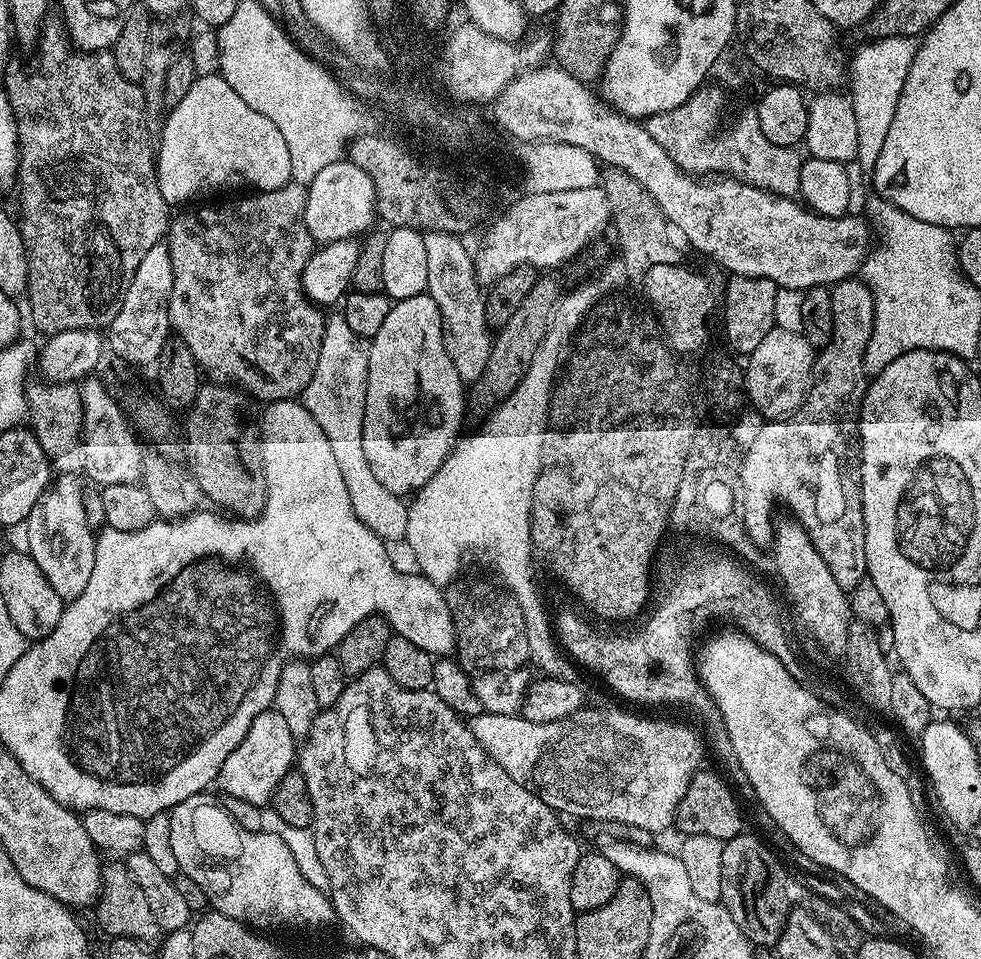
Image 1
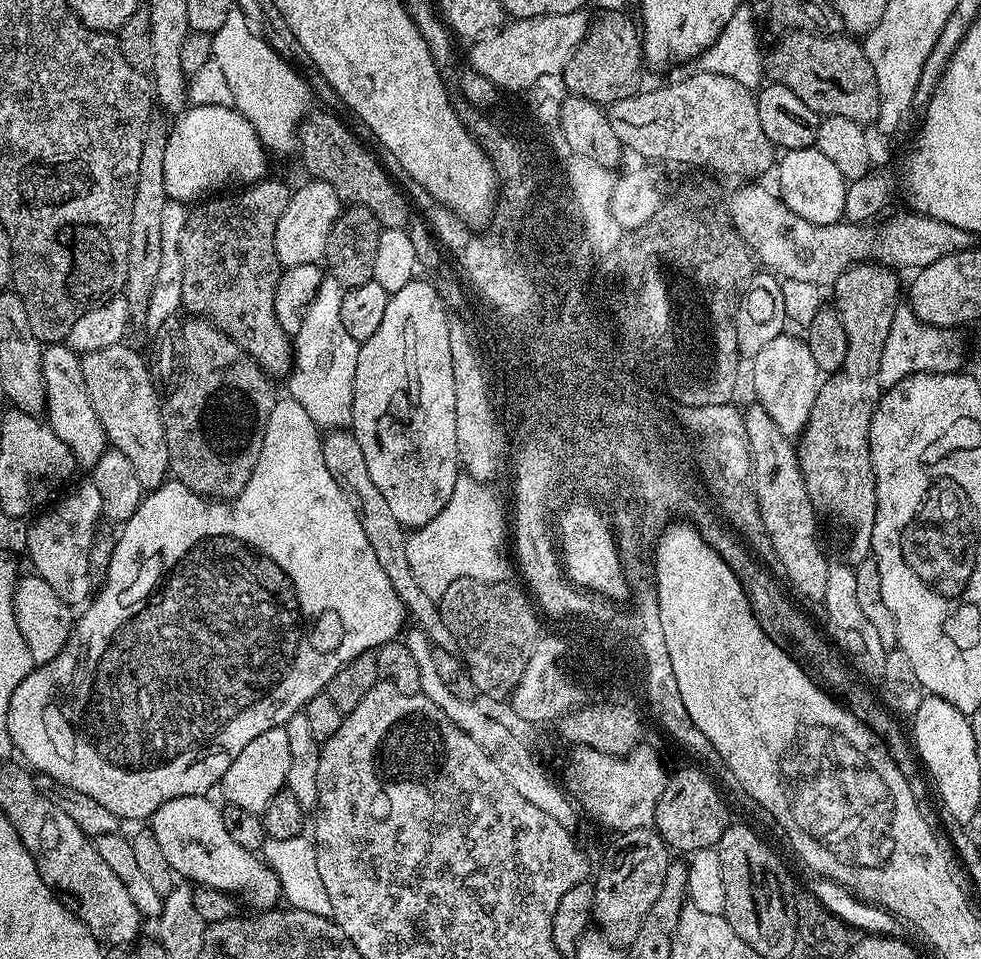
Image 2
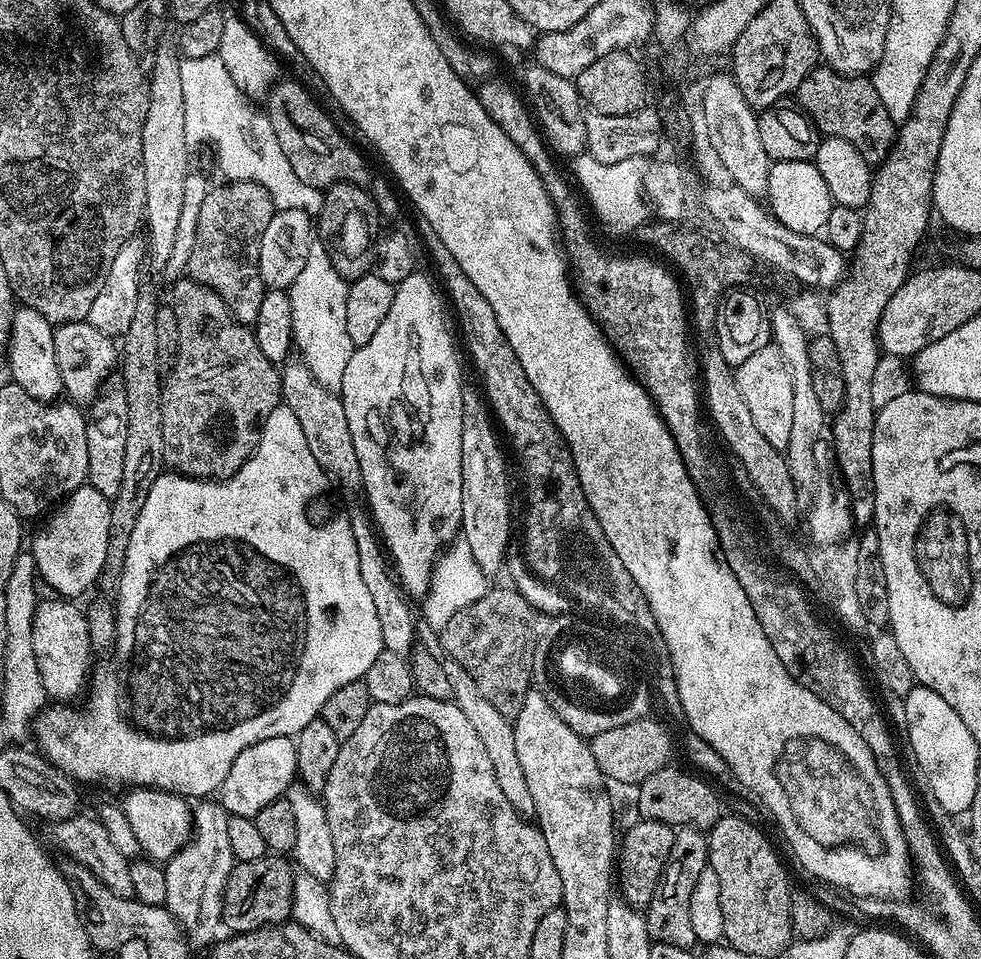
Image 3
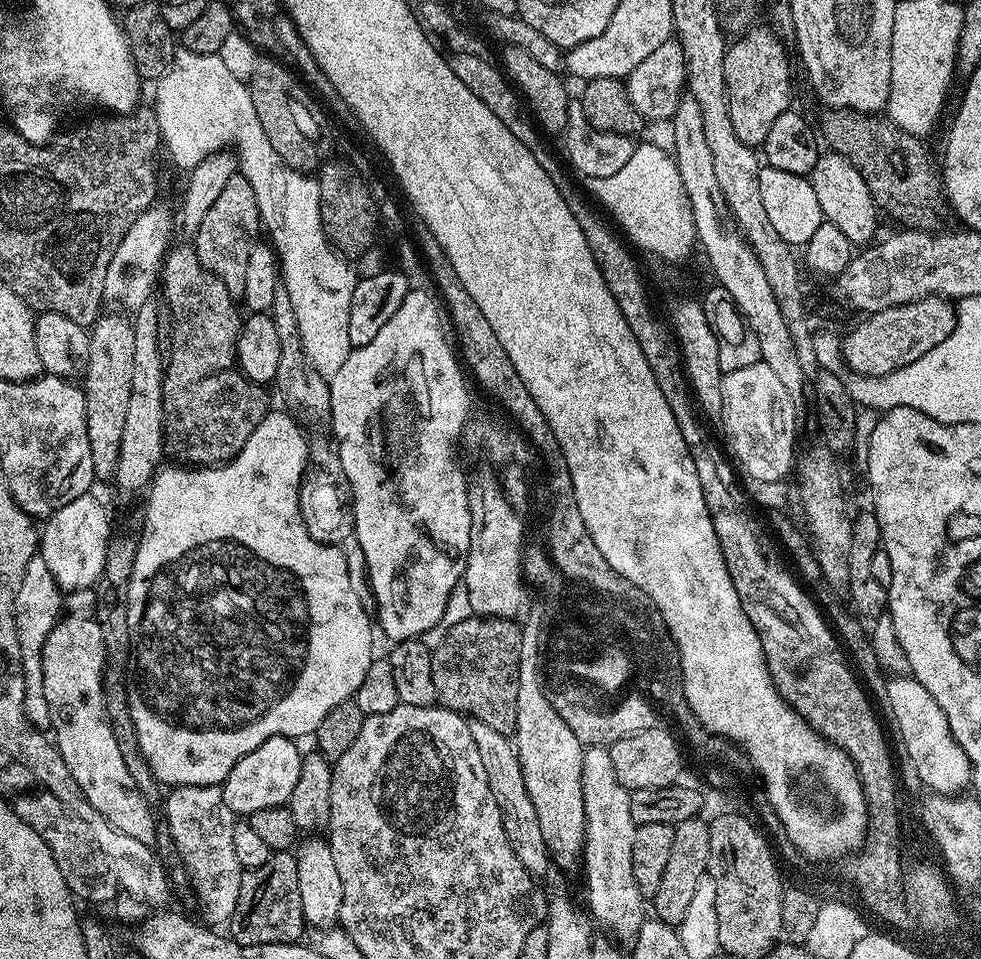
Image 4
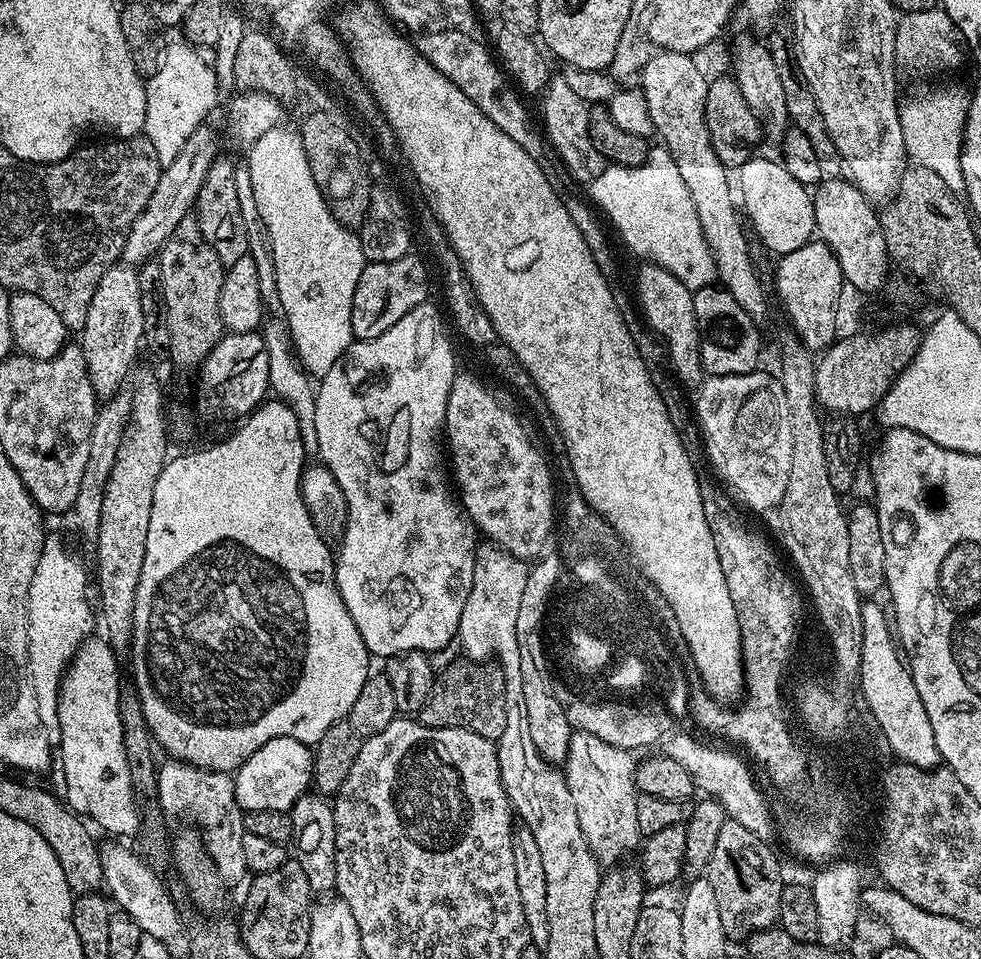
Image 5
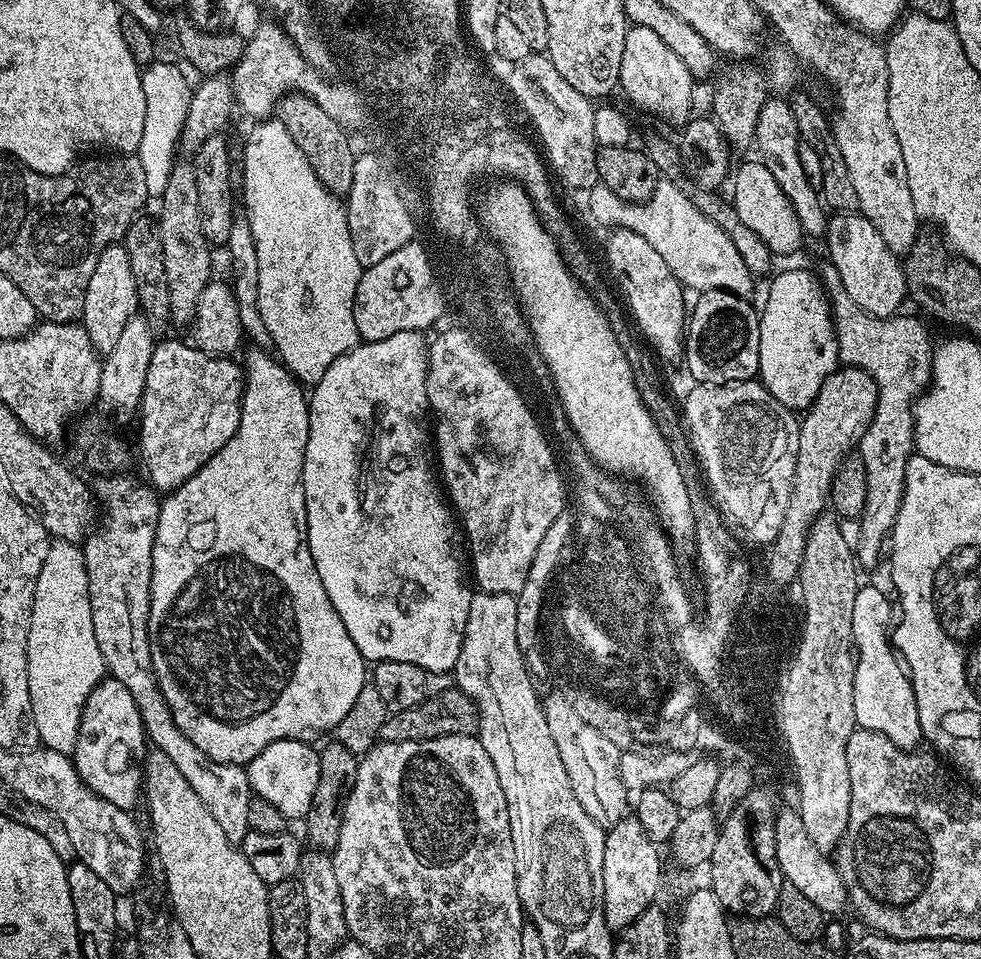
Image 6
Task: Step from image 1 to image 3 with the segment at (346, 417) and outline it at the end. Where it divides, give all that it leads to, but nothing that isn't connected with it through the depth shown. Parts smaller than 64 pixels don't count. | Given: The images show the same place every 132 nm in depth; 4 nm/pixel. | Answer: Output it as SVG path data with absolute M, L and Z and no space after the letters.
M314 246L306 258L306 266L302 266L302 274L294 278L291 288L287 289L290 298L290 306L294 314L294 326L292 338L295 351L300 351L299 359L322 382L322 386L338 390L342 386L342 374L346 374L346 362L350 362L354 346L350 342L350 334L346 330L346 294L348 293L349 281L341 278L338 270L328 257L328 250L323 246Z

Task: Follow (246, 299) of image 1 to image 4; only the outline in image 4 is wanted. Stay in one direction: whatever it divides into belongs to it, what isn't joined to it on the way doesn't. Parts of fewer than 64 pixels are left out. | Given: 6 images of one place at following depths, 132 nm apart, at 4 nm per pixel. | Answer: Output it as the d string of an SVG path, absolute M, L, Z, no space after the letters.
M232 176L210 210L206 210L206 218L202 218L202 226L194 234L194 247L198 262L218 277L234 298L244 295L246 262L250 262L250 250L258 242L259 232L262 232L262 221L254 190L245 176Z

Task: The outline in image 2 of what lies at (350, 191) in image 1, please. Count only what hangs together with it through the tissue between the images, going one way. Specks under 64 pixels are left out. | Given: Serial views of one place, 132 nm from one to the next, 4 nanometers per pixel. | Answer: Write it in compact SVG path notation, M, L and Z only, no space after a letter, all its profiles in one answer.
M315 178L307 182L309 184L302 185L297 192L295 189L289 195L286 210L282 210L282 218L278 218L278 226L274 230L274 250L284 268L320 264L325 259L330 230L342 211L340 195L330 182Z

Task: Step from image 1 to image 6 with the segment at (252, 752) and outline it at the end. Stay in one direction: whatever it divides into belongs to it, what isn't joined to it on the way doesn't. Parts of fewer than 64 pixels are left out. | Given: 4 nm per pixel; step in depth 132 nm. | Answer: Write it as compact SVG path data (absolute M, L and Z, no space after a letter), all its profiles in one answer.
M279 740L270 742L266 750L249 762L248 785L255 795L266 802L278 806L284 817L290 822L303 821L312 809L314 790L318 790L318 774L320 773L320 753L311 743L303 740Z

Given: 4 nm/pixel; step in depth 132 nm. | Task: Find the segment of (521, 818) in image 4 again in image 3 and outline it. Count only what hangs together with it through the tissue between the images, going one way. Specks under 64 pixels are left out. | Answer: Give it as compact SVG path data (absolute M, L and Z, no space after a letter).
M423 618L417 619L416 622L416 639L419 647L430 650L434 658L442 665L442 670L446 670L446 678L450 678L452 687L452 700L466 714L470 726L474 726L474 734L478 734L478 739L482 741L482 750L486 750L486 758L490 758L490 766L494 770L494 778L498 778L498 786L502 789L502 794L506 794L506 800L514 810L522 814L534 813L534 798L530 798L530 786L526 786L526 778L522 774L522 765L518 763L518 750L514 750L514 730L512 729L513 721L509 717L498 714L486 698L482 698L482 690L470 678L470 674L446 649L440 641L439 631L431 628L428 621Z

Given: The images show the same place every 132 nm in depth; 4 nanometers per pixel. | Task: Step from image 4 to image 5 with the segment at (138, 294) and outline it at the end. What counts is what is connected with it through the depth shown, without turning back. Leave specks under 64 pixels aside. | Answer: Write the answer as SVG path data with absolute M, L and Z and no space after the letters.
M201 126L190 134L190 138L178 150L178 154L172 162L163 165L158 186L154 186L154 194L150 202L146 202L146 210L138 214L134 226L128 231L128 237L124 243L123 259L133 266L143 266L159 253L160 247L170 238L174 226L182 222L184 216L193 211L198 194L204 185L204 179L208 176L216 157L216 132L209 126Z

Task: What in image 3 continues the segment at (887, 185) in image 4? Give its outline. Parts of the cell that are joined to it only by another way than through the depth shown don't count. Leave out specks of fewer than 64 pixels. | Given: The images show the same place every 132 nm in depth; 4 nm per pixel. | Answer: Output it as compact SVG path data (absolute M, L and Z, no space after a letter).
M827 66L813 67L811 74L796 88L794 100L824 136L837 136L854 142L858 154L866 158L869 166L878 166L888 157L888 151L896 140L898 125L892 121L890 114L886 114L886 106L882 106L882 98L878 98L878 90L874 90L867 75L836 72Z

